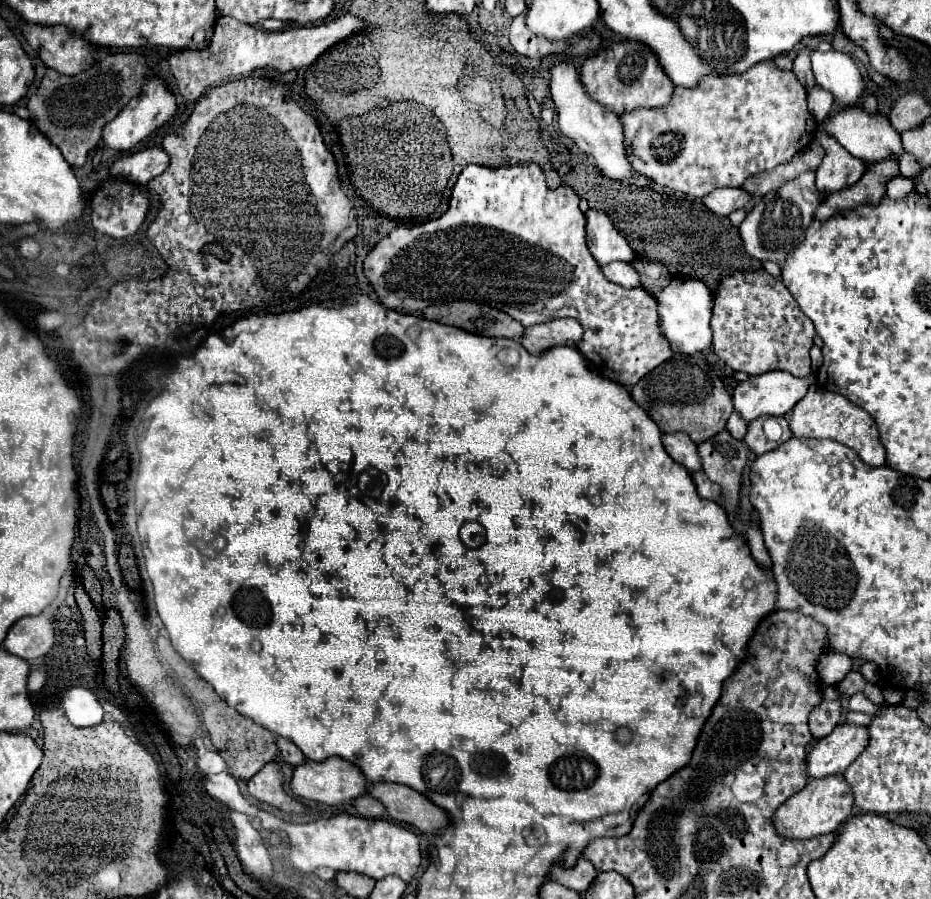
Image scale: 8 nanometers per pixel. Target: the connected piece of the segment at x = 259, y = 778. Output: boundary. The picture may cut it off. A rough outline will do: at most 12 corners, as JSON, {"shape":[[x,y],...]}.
{"shape":[[269,762],[247,784],[249,794],[287,814],[305,806],[283,790],[283,772]]}

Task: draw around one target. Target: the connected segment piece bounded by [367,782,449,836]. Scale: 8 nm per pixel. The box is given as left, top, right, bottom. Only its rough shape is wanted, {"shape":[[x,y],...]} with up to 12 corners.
{"shape":[[367,782],[389,818],[435,836],[449,818],[403,784]]}

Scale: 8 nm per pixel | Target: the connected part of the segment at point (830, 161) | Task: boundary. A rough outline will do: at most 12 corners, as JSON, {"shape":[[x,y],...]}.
{"shape":[[817,140],[825,158],[817,168],[817,190],[837,192],[855,184],[865,162],[851,156],[839,142]]}

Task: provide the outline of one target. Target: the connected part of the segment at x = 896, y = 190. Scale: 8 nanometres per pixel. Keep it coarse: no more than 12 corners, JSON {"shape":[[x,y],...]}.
{"shape":[[897,176],[887,182],[887,196],[901,198],[915,190],[913,180]]}

